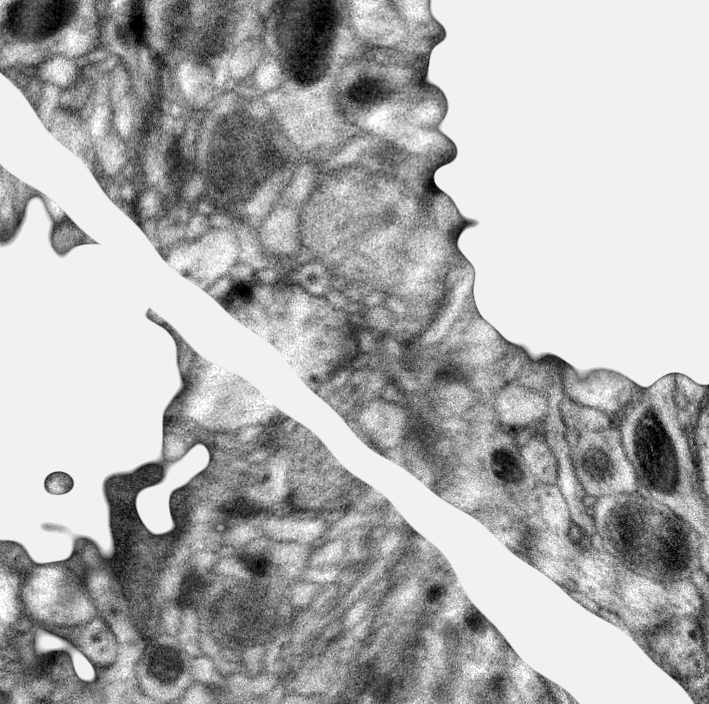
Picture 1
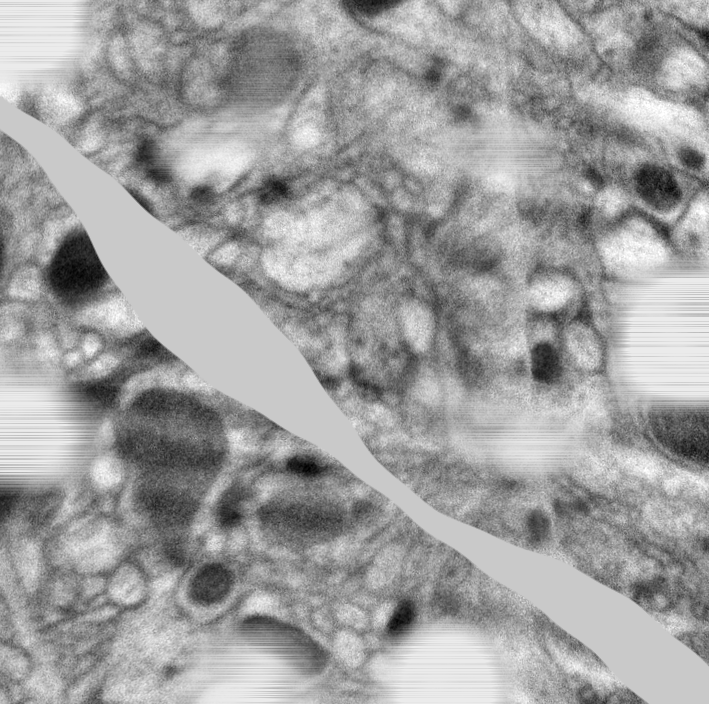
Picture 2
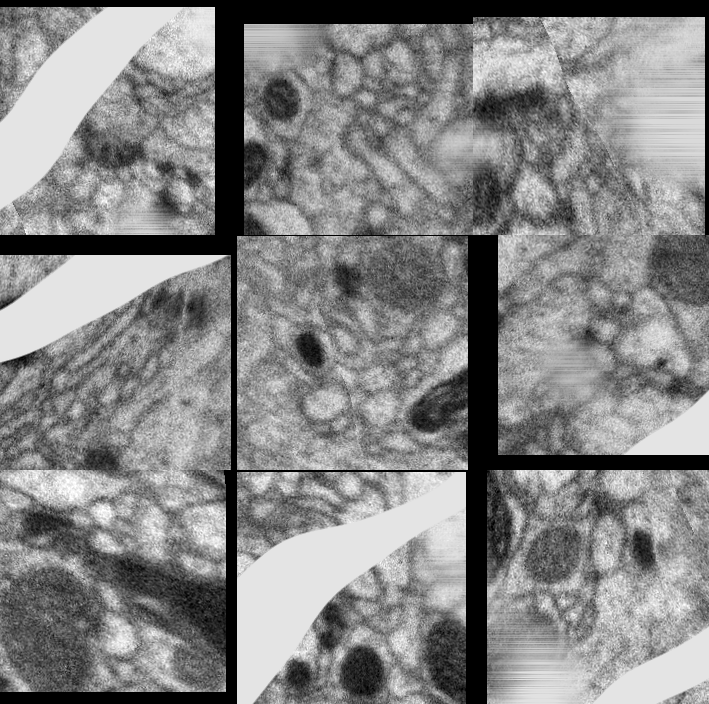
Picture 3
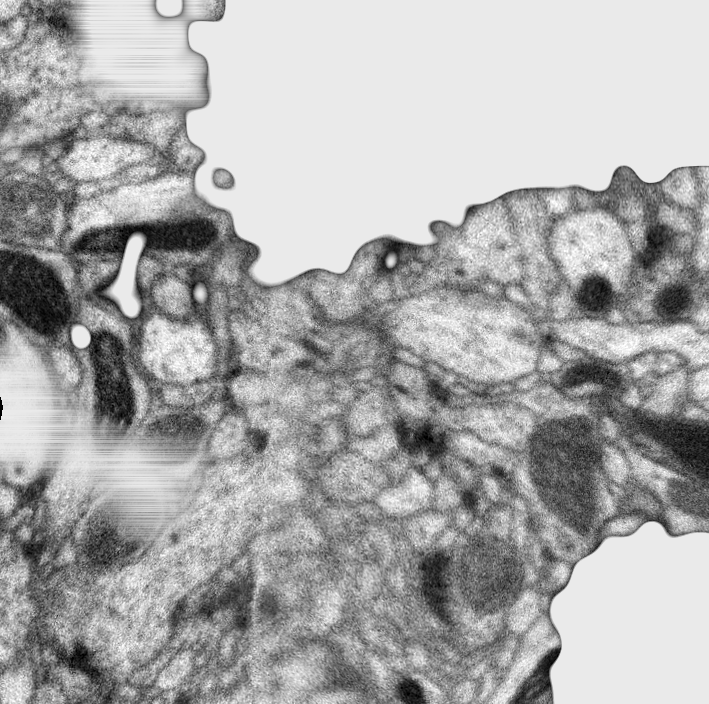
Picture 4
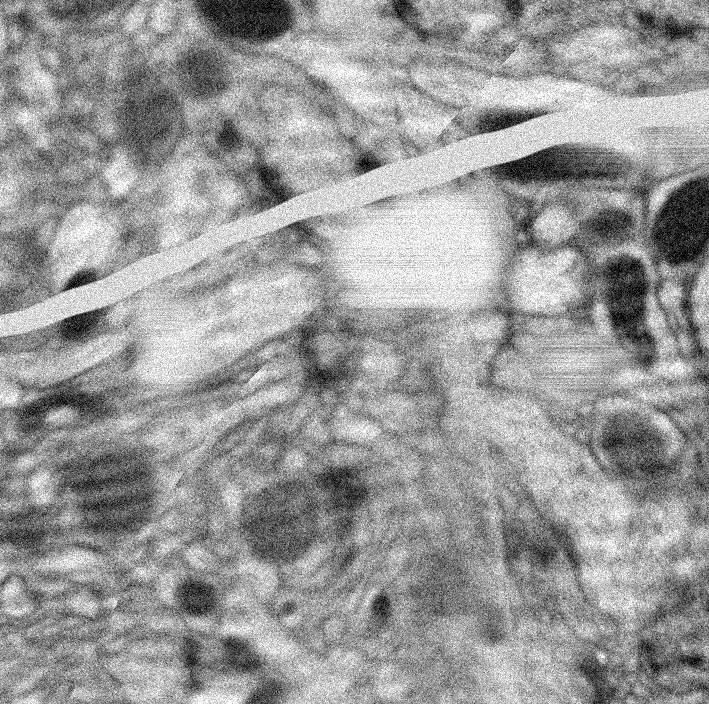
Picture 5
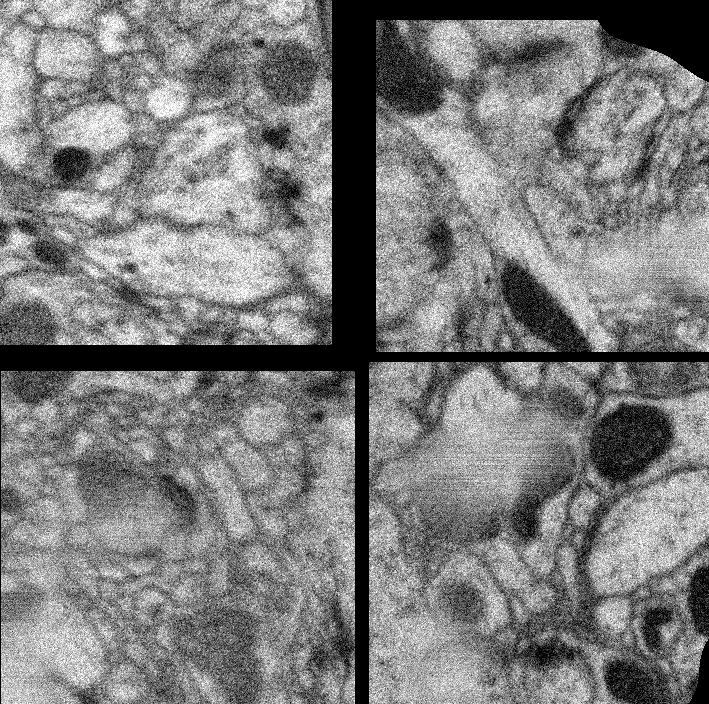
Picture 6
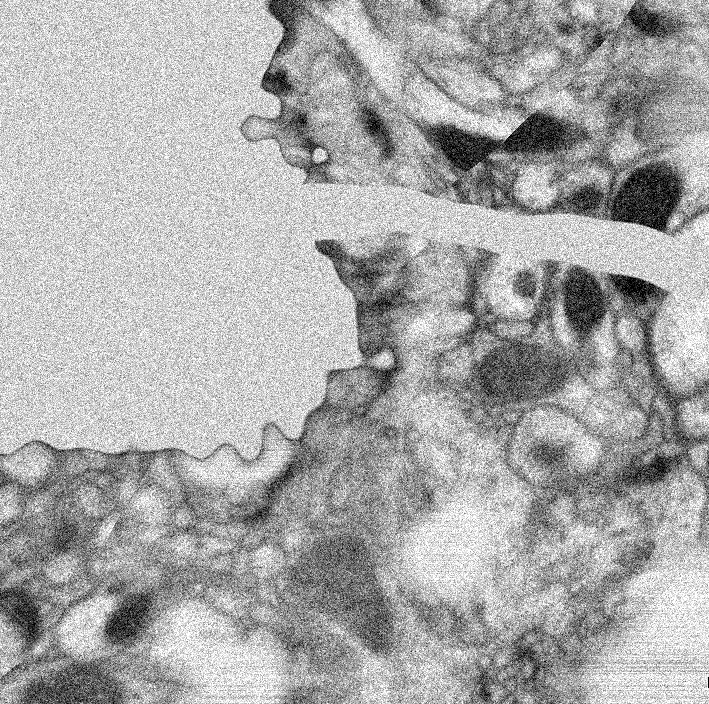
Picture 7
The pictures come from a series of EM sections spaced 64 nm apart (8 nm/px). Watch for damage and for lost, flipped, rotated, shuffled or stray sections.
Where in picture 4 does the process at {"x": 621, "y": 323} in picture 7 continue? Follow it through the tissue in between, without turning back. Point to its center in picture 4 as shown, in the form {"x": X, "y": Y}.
{"x": 62, "y": 364}

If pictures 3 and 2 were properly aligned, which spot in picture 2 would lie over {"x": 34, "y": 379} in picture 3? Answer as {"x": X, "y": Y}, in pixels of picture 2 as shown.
{"x": 700, "y": 567}

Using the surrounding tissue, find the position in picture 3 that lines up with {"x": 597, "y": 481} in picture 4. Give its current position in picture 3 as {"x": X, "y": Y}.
{"x": 90, "y": 649}

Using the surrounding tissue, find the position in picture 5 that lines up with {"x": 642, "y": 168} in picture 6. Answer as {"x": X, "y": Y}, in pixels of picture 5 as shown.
{"x": 513, "y": 7}

